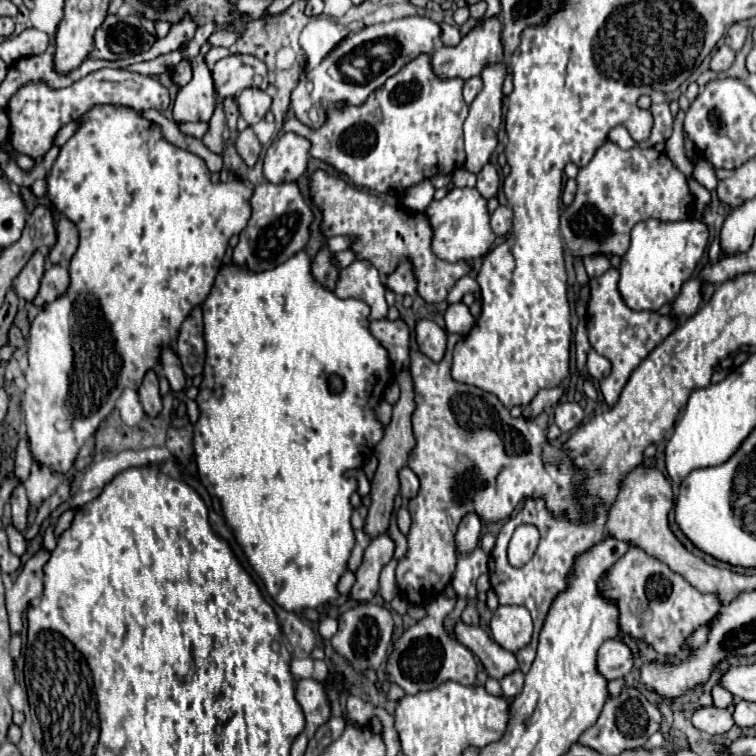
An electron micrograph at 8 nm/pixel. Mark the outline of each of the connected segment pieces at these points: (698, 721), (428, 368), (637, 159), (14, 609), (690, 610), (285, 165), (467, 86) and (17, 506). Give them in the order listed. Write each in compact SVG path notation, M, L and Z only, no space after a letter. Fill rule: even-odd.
M718 707L698 709L692 717L692 723L696 729L700 729L708 735L724 735L734 727L732 713L728 709L718 709Z
M448 335L448 349L440 363L434 363L420 351L412 349L410 353L410 373L416 391L416 411L412 415L416 447L410 453L408 467L420 479L420 493L408 507L412 529L408 553L396 567L396 581L402 597L422 607L438 597L452 579L456 567L454 535L464 511L478 513L484 521L502 521L524 499L548 499L548 511L556 519L564 515L574 523L582 523L592 521L602 509L598 497L584 493L588 471L576 467L568 449L554 447L546 439L546 413L532 421L512 419L496 395L450 377L452 349L458 339L460 335ZM490 407L494 409L494 421ZM460 475L480 483L480 487L468 491L468 503L456 503Z
M606 141L598 151L596 151L596 155L594 155L594 159L586 165L586 167L582 167L580 169L580 173L578 173L578 177L576 177L576 183L578 183L578 191L576 191L576 197L574 197L574 203L570 205L570 209L566 209L564 213L562 213L562 217L560 217L560 231L562 231L562 237L564 237L564 241L566 241L566 247L568 247L568 251L572 253L572 255L624 255L626 253L626 249L628 249L628 243L630 243L630 229L636 225L636 223L640 223L640 221L644 221L644 219L656 219L656 221L684 221L684 219L690 219L690 215L692 215L692 193L690 193L690 189L688 189L688 181L686 181L686 177L684 177L684 173L668 159L668 155L666 153L658 153L656 149L638 149L638 147L634 147L634 149L628 149L628 151L624 151L624 149L620 149L616 143L612 143L612 141Z
M46 549L38 551L24 565L14 587L10 591L6 591L6 609L8 609L12 633L22 631L22 617L24 617L30 601L42 593L42 567L48 561L48 557L50 557L50 553Z
M630 547L610 571L598 581L598 591L618 607L618 627L624 635L646 641L660 655L678 655L688 635L708 623L720 609L718 595L704 595L682 575L670 571L658 559L652 559L638 547Z
M284 133L264 157L264 177L270 183L288 183L300 179L308 169L310 143L302 135Z
M472 77L472 79L468 79L468 81L464 83L464 101L470 105L470 103L474 101L474 97L480 93L480 89L482 89L482 81L480 81L480 77Z
M16 485L16 489L12 491L10 497L10 505L12 505L12 525L24 533L26 525L28 525L28 499L26 499L26 491L24 485Z

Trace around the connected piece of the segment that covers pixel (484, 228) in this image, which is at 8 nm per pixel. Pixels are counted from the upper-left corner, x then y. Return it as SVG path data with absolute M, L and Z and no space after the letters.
M464 187L464 189L452 189L442 199L432 201L432 205L426 211L432 229L432 251L444 259L444 261L458 261L458 259L476 259L484 257L492 243L494 243L494 231L490 229L490 215L486 209L486 199L476 189Z

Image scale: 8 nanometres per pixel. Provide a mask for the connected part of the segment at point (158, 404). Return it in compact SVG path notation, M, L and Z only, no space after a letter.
M148 371L148 375L144 377L144 381L138 389L138 395L140 395L140 403L144 407L144 413L148 417L158 417L158 413L162 411L162 397L158 391L158 377L154 371Z

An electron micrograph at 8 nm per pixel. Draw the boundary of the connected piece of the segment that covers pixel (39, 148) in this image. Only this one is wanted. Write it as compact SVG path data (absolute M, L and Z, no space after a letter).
M100 69L64 89L52 89L44 81L32 81L20 87L8 103L8 117L10 117L8 139L16 153L24 153L32 159L38 159L52 147L52 139L62 125L76 121L90 107L102 103L124 105L136 111L146 111L146 109L164 111L170 103L170 97L168 91L158 81L140 73L132 73L128 69Z

